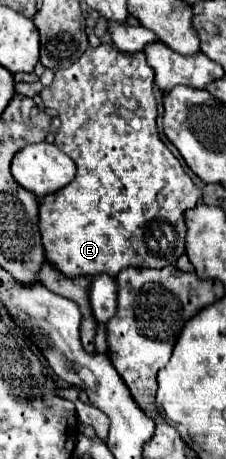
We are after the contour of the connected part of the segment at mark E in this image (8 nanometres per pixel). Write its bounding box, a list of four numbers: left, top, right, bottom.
[40,42,202,278]

